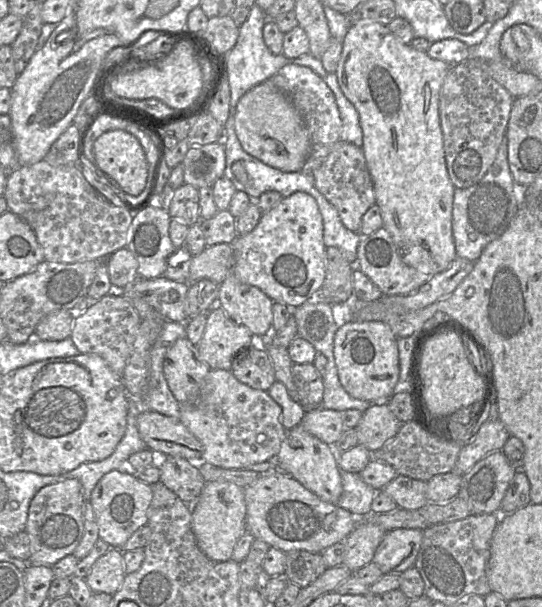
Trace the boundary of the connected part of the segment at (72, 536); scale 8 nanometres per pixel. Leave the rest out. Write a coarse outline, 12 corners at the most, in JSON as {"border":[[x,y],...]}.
{"border":[[81,483],[41,488],[25,532],[29,565],[52,567],[84,534]]}

